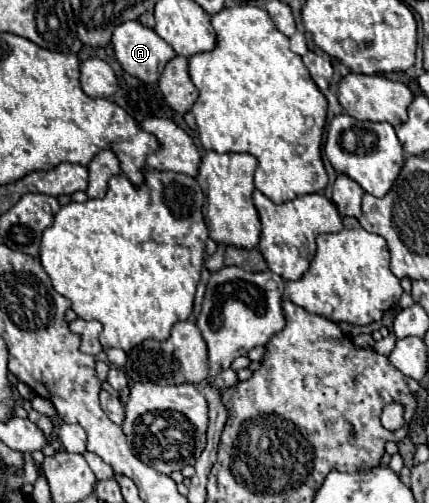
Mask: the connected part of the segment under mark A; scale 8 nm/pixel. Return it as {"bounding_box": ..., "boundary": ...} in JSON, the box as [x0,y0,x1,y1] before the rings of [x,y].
{"bounding_box":[111,20,175,84],"boundary":[[[135,20],[119,24],[111,42],[121,68],[145,84],[155,84],[167,62],[175,58],[173,48],[163,38]]]}

